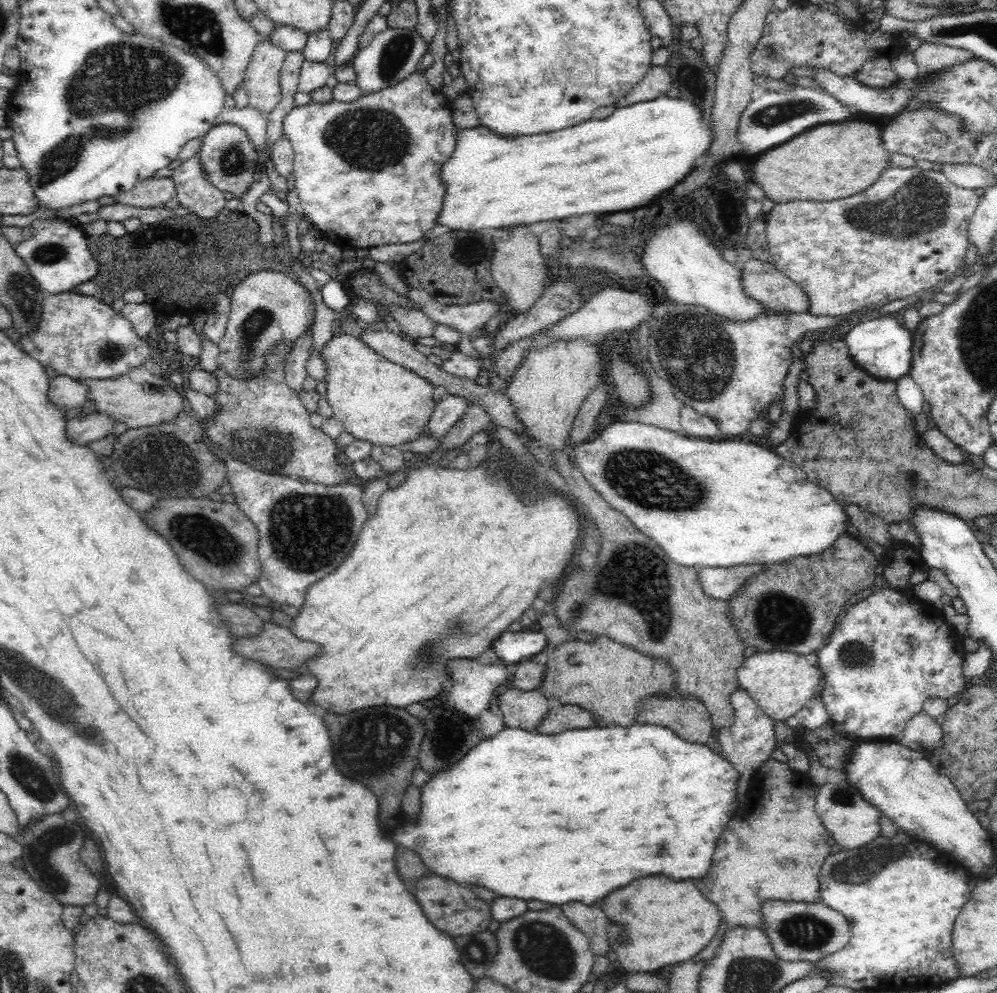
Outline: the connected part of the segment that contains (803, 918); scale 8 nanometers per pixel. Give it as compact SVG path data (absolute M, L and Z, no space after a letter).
M771 900L760 904L762 922L756 928L767 935L775 954L784 962L817 963L821 958L842 950L851 937L851 923L823 901L815 903Z

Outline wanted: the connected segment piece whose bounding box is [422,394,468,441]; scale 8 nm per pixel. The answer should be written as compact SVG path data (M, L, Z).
M448 394L447 398L433 408L433 413L428 417L426 430L422 435L434 438L434 440L442 440L458 422L467 404L468 401L464 398Z

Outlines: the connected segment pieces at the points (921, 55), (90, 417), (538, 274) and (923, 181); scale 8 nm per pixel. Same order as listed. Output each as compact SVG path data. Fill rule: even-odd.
M921 43L920 46L911 53L912 60L914 61L914 64L918 66L918 71L920 73L940 72L942 70L946 70L946 68L952 66L953 64L961 63L962 61L968 60L970 57L976 57L971 56L971 54L965 50L958 50L957 48L950 48L948 46L936 46L935 44L928 43Z
M92 412L84 417L77 416L66 422L66 437L80 444L102 438L111 427L114 418L100 412Z
M523 226L504 227L514 230L509 241L494 240L494 258L491 264L491 275L496 286L500 288L505 298L505 304L512 308L515 314L526 314L544 294L545 288L550 284L546 273L547 267L543 265L543 256L540 251L538 237Z
M890 166L885 170L880 178L874 182L874 186L870 186L868 190L864 190L862 194L856 196L848 196L848 198L832 199L824 202L794 201L775 204L774 209L766 214L766 236L767 245L770 253L769 262L773 264L776 270L779 270L784 276L787 276L792 282L795 282L807 296L807 312L816 316L833 317L856 312L871 306L880 306L888 304L894 300L900 300L912 295L916 292L931 290L937 285L943 285L956 277L964 266L966 249L968 248L967 230L976 208L978 207L980 198L976 196L974 190L960 188L952 184L944 173L927 169L923 171L917 166L900 168Z

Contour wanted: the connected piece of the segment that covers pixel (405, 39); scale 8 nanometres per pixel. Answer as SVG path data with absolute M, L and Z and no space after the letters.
M390 27L377 34L372 42L351 58L350 66L353 67L356 78L354 83L364 95L387 90L403 82L408 75L414 74L416 64L424 54L424 42L418 38L414 29L400 29Z

